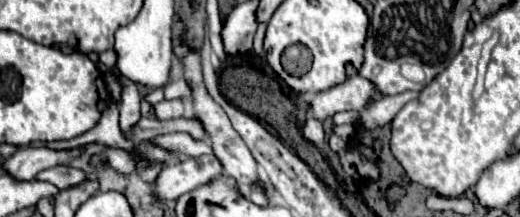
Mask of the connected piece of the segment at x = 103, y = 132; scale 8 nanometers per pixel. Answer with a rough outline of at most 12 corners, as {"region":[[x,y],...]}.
{"region":[[110,103],[102,119],[84,135],[52,143],[56,149],[104,143],[132,147],[118,127],[118,107]]}

